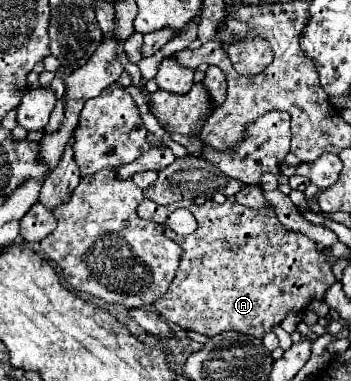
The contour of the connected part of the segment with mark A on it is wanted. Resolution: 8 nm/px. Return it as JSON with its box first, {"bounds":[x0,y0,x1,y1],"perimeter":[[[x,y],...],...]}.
{"bounds":[137,198,335,340],"perimeter":[[[227,198],[225,204],[207,200],[203,206],[197,206],[193,200],[181,200],[171,206],[159,206],[151,200],[143,200],[137,206],[137,216],[153,220],[155,224],[165,224],[167,216],[177,208],[187,208],[195,216],[197,230],[191,236],[177,236],[169,228],[163,228],[163,234],[183,248],[179,268],[169,286],[169,292],[153,302],[155,310],[167,322],[179,324],[181,328],[189,328],[207,336],[217,336],[233,330],[261,340],[267,332],[279,326],[289,312],[307,310],[307,306],[313,300],[321,300],[327,288],[335,284],[335,276],[331,272],[331,260],[317,250],[317,244],[311,238],[285,228],[277,220],[273,206],[247,208],[231,198]]]}

